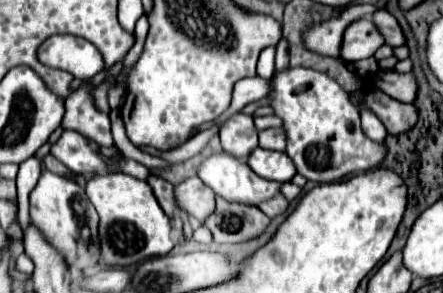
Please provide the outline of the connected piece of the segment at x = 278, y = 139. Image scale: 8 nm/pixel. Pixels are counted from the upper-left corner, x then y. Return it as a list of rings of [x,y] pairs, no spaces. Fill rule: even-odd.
[[[264,129],[258,133],[260,147],[272,151],[284,151],[284,131],[282,129]]]

